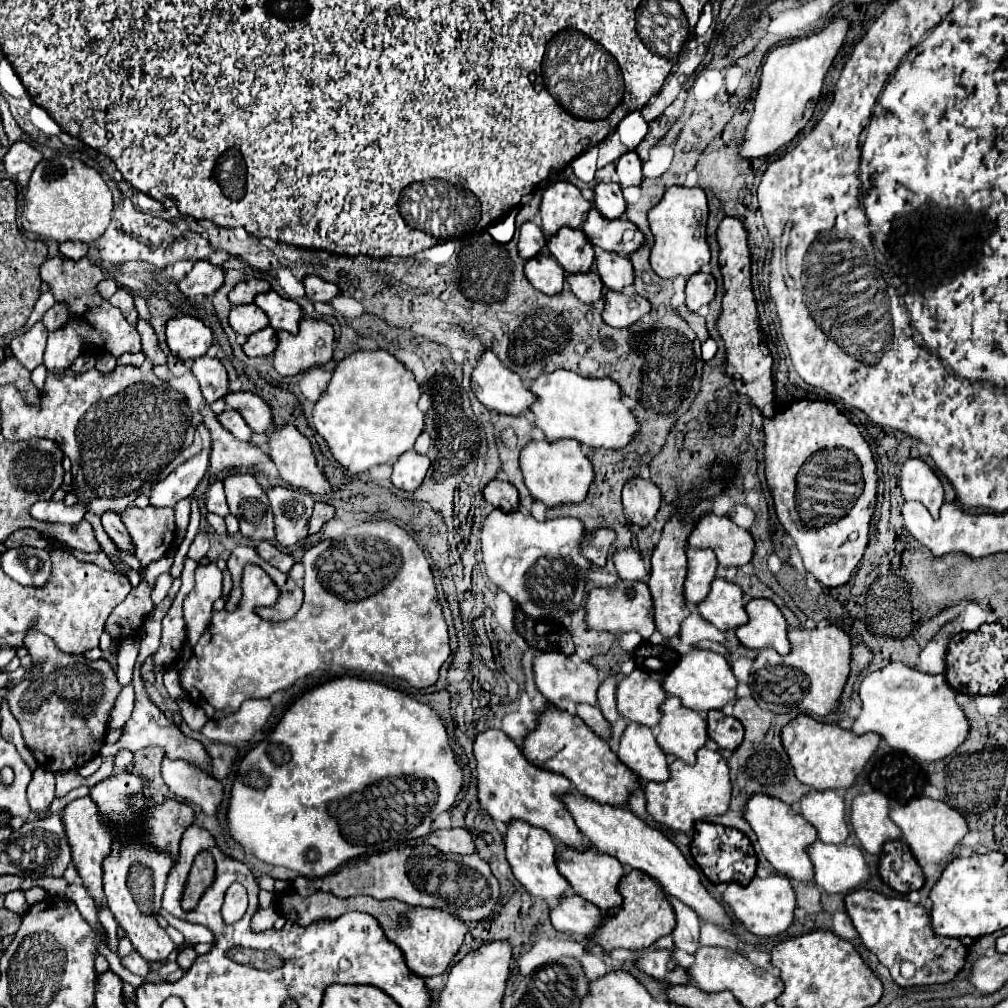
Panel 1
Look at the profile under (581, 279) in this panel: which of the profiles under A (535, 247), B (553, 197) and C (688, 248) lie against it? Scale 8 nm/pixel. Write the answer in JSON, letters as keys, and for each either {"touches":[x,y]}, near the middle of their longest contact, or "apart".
{"A":"apart","B":"apart","C":"apart"}

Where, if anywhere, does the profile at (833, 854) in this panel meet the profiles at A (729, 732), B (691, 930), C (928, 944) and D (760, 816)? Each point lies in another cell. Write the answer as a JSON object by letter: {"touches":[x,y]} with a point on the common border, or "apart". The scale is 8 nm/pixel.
{"A":"apart","B":"apart","C":{"touches":[854,889]},"D":{"touches":[809,859]}}

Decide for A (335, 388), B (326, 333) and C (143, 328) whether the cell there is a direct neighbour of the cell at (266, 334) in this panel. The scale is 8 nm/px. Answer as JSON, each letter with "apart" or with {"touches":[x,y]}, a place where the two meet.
{"A":"apart","B":{"touches":[277,344]},"C":"apart"}

